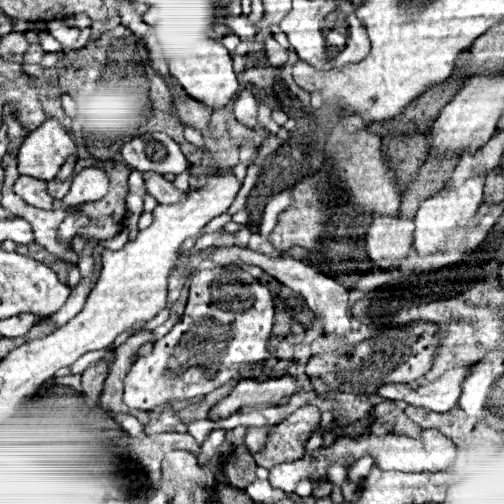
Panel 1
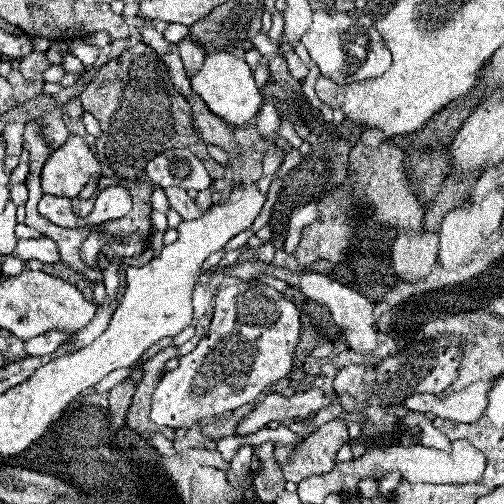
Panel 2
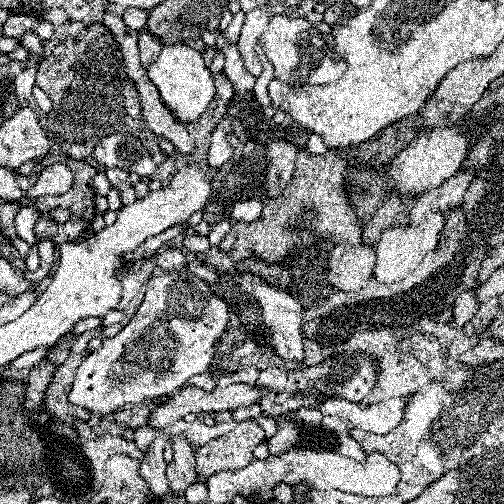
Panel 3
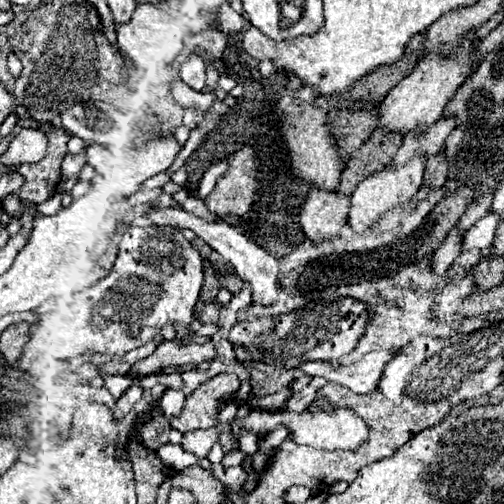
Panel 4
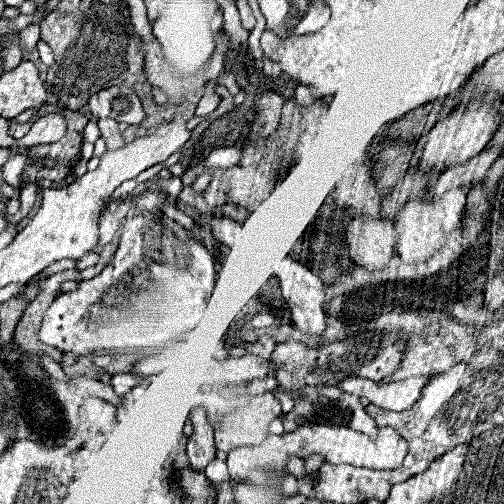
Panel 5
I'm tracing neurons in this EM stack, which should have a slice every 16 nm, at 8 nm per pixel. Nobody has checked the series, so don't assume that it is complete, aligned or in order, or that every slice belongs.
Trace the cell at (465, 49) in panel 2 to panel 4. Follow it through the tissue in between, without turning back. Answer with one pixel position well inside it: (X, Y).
(373, 3)

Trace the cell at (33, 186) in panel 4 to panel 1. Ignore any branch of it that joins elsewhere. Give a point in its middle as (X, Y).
(108, 216)

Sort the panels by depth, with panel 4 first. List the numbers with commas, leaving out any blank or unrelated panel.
4, 1, 2, 5, 3

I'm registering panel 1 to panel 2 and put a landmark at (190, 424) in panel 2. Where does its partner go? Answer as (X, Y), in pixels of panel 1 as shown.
(162, 408)

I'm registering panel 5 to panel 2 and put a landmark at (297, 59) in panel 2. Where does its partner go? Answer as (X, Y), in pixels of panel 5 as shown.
(248, 10)

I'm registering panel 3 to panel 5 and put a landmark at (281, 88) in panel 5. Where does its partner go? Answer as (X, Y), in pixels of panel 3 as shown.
(294, 136)

